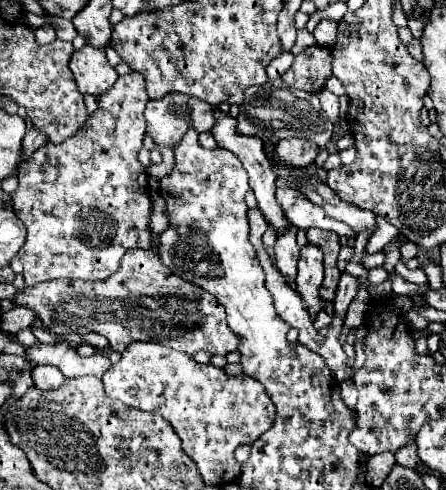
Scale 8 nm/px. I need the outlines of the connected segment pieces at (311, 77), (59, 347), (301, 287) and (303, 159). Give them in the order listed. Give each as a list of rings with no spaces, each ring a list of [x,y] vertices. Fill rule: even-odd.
[[[309,46],[307,50],[295,56],[295,62],[283,74],[283,80],[287,82],[287,86],[307,92],[319,92],[329,76],[331,76],[329,48]]]
[[[55,342],[55,344],[33,344],[25,348],[29,360],[33,364],[51,364],[57,366],[65,378],[75,378],[75,376],[103,376],[111,368],[111,360],[97,352],[93,356],[79,356],[73,344],[67,342]]]
[[[307,242],[301,248],[295,286],[299,294],[303,296],[303,302],[307,304],[311,318],[315,318],[315,312],[321,310],[319,302],[319,284],[323,282],[323,250],[319,244]]]
[[[285,138],[277,142],[275,156],[283,160],[283,164],[295,164],[299,166],[309,166],[319,154],[319,146],[311,140],[305,138]]]

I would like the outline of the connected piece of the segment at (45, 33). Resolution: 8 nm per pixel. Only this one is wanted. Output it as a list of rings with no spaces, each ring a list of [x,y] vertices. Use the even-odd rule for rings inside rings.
[[[41,26],[35,30],[35,40],[39,44],[49,44],[55,40],[55,30],[51,26]]]

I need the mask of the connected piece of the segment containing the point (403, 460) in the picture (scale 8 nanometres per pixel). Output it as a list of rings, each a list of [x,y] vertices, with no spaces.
[[[415,442],[403,446],[399,452],[395,452],[395,462],[397,464],[403,464],[403,466],[409,466],[409,468],[415,468],[419,458],[415,456]]]

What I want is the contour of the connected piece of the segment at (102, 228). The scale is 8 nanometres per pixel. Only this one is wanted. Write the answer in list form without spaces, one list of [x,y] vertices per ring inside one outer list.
[[[131,72],[119,76],[117,82],[97,98],[97,110],[87,118],[79,132],[61,144],[47,142],[33,158],[19,168],[19,186],[15,190],[15,214],[27,228],[27,240],[19,250],[25,266],[25,286],[35,286],[53,278],[79,278],[87,282],[107,280],[119,270],[119,262],[127,250],[151,248],[151,232],[147,230],[151,200],[147,196],[147,174],[137,154],[143,146],[145,118],[143,110],[149,96],[145,92],[143,74]]]

